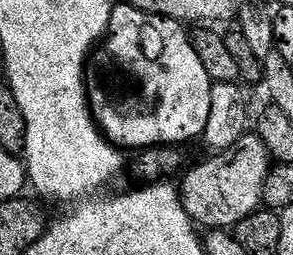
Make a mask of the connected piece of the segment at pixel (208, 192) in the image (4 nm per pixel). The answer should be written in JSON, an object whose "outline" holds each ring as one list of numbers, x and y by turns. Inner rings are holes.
{"outline":[[257,134,243,136,229,150,208,155,208,160,200,162,196,168,186,169,187,177,181,183,183,209,189,214,191,221,203,230,233,230,245,218,260,211,263,204,263,191,267,175,271,173,273,161,265,142]]}

